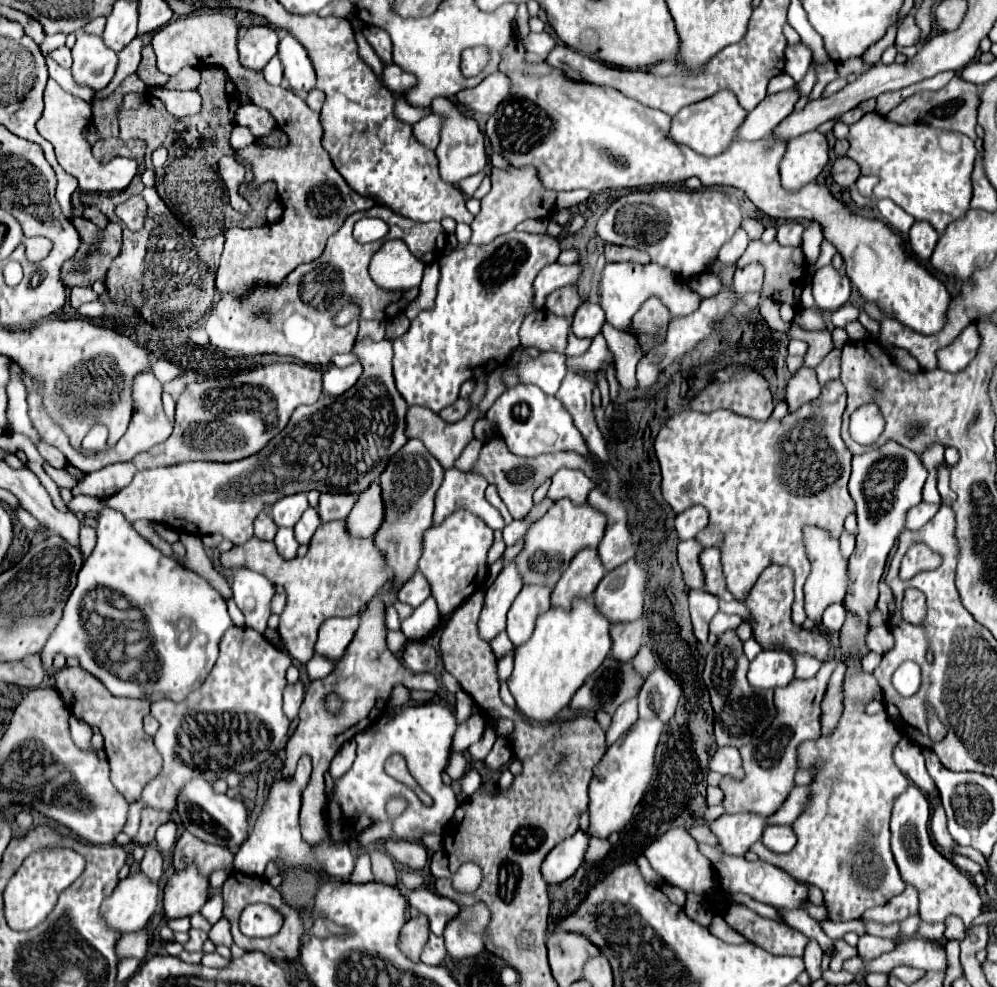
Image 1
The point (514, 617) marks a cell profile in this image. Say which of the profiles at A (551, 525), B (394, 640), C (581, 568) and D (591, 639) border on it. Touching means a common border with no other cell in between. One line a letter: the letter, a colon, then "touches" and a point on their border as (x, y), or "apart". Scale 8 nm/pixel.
A: touches (538, 583)
B: apart
C: touches (550, 595)
D: touches (534, 626)

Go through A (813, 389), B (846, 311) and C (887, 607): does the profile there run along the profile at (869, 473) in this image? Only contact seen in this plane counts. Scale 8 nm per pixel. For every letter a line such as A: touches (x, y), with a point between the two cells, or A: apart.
A: apart
B: apart
C: touches (878, 594)

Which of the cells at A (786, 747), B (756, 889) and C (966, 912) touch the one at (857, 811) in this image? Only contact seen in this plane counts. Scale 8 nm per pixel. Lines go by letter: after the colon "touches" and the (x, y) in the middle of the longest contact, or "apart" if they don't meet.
A: touches (800, 746)
B: touches (784, 870)
C: touches (890, 837)

